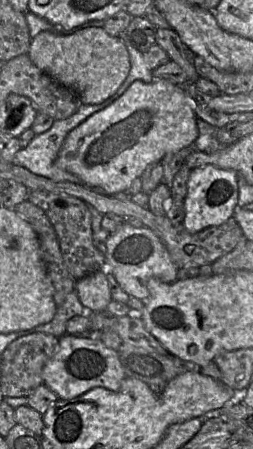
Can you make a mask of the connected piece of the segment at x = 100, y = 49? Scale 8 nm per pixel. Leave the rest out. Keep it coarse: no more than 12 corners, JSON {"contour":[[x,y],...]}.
{"contour":[[103,27],[40,32],[27,55],[85,105],[113,96],[131,68]]}

